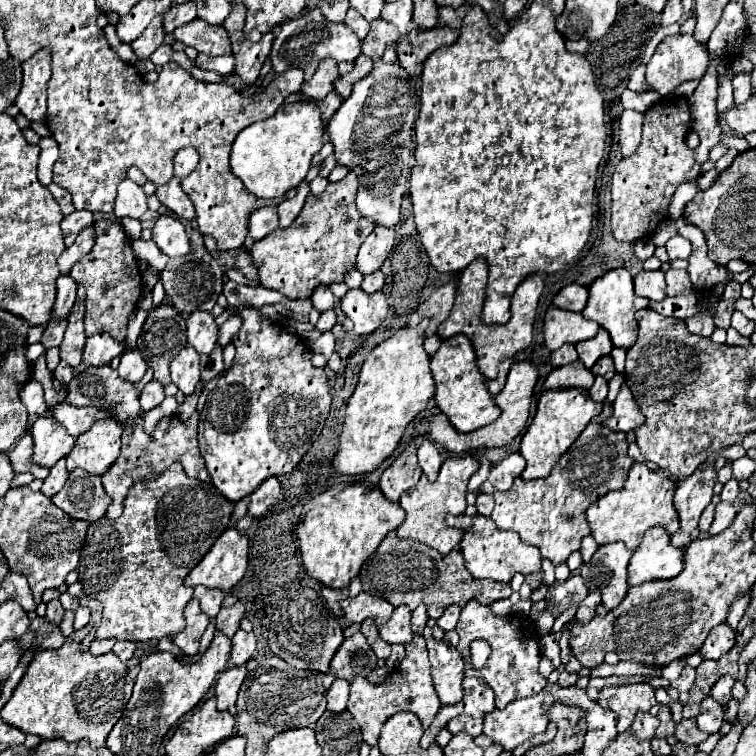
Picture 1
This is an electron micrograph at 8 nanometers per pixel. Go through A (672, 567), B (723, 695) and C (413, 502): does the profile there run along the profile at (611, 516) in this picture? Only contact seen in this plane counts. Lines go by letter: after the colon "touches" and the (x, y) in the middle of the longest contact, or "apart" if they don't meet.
A: touches (648, 529)
B: apart
C: apart

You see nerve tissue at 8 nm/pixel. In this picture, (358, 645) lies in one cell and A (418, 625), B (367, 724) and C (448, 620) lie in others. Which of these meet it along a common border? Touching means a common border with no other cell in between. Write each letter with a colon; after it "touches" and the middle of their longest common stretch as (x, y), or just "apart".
A: apart
B: touches (357, 676)
C: apart

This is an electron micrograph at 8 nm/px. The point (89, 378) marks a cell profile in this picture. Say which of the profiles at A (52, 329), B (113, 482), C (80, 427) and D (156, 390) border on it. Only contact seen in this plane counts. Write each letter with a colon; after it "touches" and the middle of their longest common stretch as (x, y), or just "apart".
A: apart
B: touches (135, 416)
C: touches (87, 406)
D: touches (140, 405)

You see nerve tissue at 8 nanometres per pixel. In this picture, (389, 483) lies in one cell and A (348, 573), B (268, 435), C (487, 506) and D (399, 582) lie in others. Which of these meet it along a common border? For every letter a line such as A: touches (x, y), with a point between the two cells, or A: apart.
A: touches (385, 496)
B: apart
C: apart
D: apart

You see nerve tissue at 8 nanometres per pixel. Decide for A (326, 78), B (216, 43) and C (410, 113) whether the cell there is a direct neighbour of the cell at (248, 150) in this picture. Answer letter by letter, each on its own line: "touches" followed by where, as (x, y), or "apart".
A: touches (311, 99)
B: apart
C: touches (325, 132)

